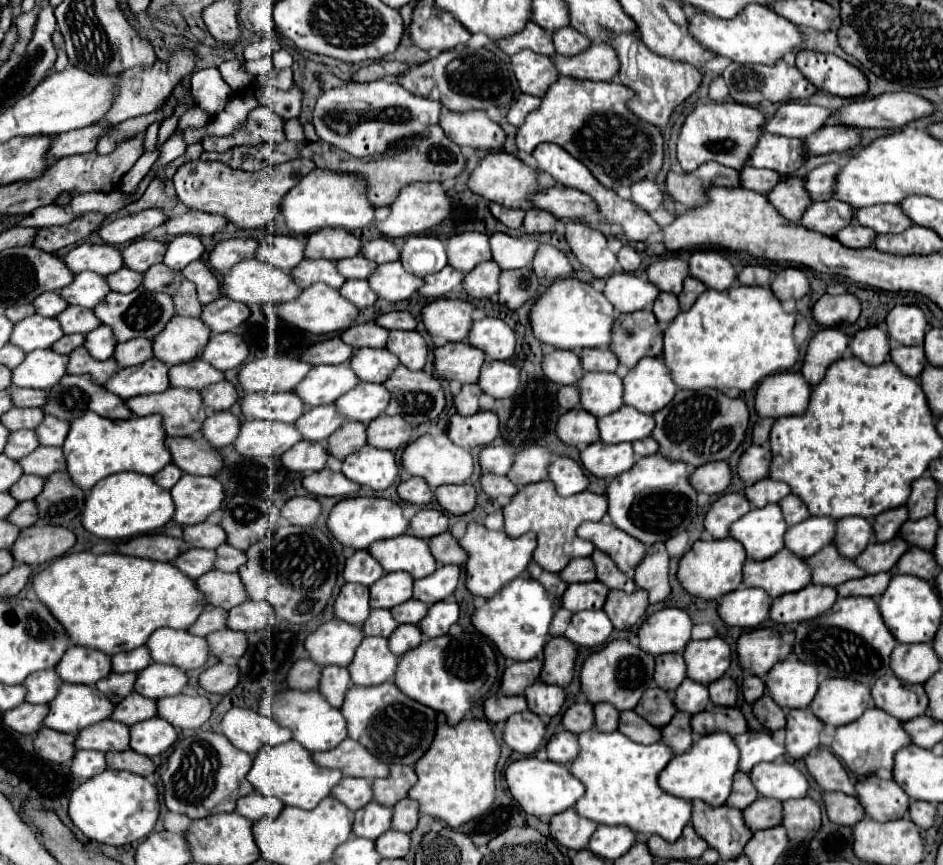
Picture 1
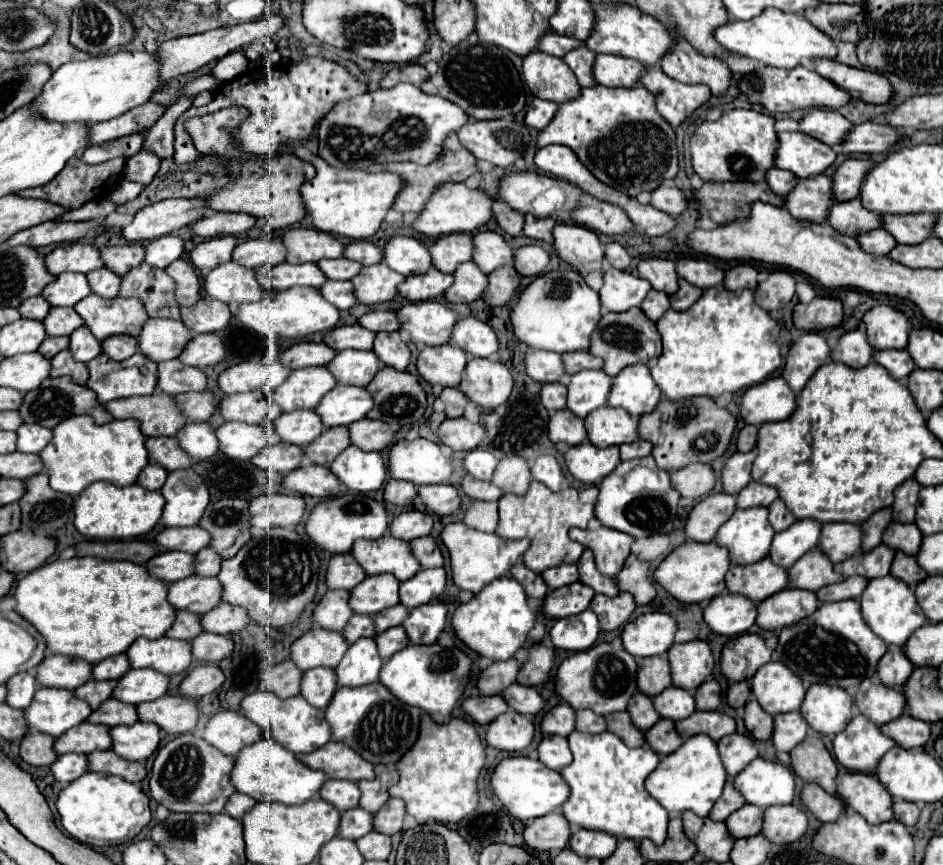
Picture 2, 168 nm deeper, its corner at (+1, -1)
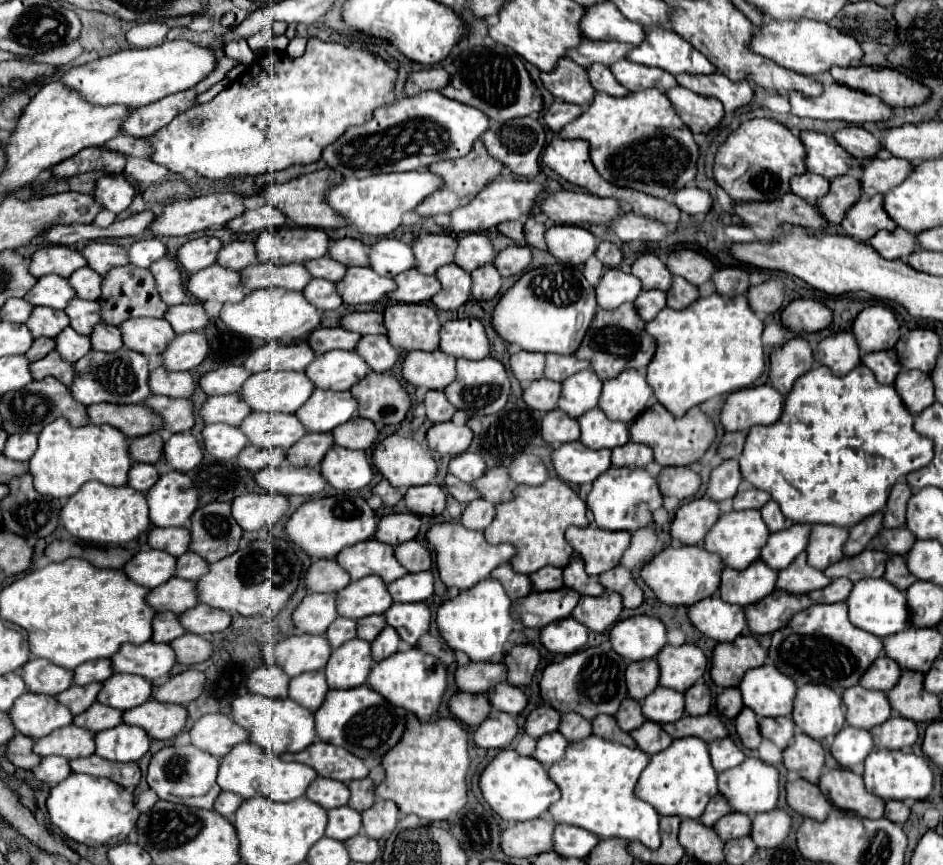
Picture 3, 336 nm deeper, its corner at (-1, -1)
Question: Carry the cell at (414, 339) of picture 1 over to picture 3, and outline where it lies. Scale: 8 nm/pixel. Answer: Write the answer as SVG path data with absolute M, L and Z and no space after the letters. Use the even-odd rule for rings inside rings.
M364 335L356 353L362 353L370 369L378 373L390 371L400 357L400 351L388 341L386 335Z

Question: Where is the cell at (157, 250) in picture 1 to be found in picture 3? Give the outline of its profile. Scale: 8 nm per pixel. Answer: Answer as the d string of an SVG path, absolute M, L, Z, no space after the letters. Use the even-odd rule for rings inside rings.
M90 243L88 247L84 247L82 255L88 261L88 267L96 269L100 275L106 275L110 269L120 267L120 265L128 265L128 251L120 245L114 243Z

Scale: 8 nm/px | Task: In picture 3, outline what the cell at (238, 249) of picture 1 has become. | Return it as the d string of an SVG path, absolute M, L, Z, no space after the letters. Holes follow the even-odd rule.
M204 235L204 237L184 243L178 251L178 261L188 273L196 273L196 271L206 269L212 263L216 263L220 249L222 249L220 239Z

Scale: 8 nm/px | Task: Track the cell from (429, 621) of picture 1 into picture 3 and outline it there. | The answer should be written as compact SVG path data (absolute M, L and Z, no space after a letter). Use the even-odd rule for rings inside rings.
M394 603L388 611L386 611L386 623L390 627L394 627L400 635L402 641L406 641L408 645L416 645L418 639L430 631L430 607L426 603L422 605L400 605Z

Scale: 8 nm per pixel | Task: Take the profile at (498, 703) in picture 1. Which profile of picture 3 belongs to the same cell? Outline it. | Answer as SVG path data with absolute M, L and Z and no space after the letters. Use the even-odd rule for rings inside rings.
M456 693L450 699L450 711L466 723L468 727L478 727L492 711L492 703L486 695L472 695L472 693Z

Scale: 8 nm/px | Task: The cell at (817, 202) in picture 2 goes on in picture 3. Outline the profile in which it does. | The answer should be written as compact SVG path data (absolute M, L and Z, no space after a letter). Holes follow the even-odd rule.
M848 173L832 179L828 193L816 199L814 207L822 213L822 217L830 225L840 225L844 213L858 201L858 197L860 197L858 177L854 173Z

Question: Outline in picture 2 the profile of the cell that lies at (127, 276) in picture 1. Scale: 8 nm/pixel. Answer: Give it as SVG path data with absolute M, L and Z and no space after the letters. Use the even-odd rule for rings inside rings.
M96 269L92 273L86 273L88 277L88 285L92 289L94 295L98 297L104 297L104 299L112 299L118 295L118 289L120 289L120 277L108 269Z

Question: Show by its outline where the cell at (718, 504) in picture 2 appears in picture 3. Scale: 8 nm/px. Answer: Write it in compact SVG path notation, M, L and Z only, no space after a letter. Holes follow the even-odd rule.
M708 497L692 499L676 511L670 535L682 545L700 545L720 515L722 511L716 501Z

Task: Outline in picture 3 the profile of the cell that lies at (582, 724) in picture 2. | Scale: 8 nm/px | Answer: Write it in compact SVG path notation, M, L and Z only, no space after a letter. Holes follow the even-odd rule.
M564 713L558 729L568 741L580 741L592 735L592 721L584 719L578 713Z

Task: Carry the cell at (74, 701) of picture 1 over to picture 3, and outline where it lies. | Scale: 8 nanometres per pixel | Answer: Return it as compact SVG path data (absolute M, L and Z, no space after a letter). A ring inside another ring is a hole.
M24 693L18 697L10 709L10 717L16 731L32 739L46 737L54 729L70 725L74 719L72 711L66 705L62 705L56 697L42 693Z

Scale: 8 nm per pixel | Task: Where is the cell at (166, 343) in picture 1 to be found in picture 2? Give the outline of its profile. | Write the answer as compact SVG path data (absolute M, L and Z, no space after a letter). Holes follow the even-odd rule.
M148 319L144 329L140 331L138 345L140 353L150 357L152 361L168 361L176 359L184 345L190 339L190 331L182 321L174 319Z

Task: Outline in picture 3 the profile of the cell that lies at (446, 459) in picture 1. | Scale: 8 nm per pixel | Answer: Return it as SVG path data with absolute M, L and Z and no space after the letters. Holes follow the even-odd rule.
M396 433L376 445L374 465L398 489L426 485L438 471L432 451Z

